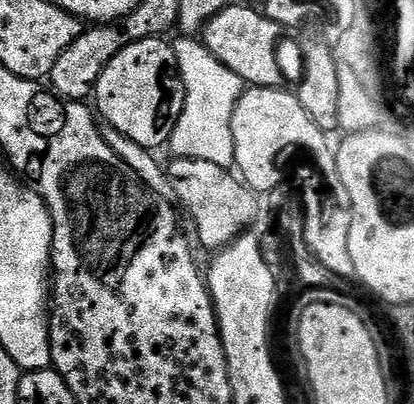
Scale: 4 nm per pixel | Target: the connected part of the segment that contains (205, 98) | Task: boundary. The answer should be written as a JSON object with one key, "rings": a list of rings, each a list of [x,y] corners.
{"rings":[[[189,35],[178,38],[172,46],[177,66],[181,69],[181,79],[185,82],[185,102],[183,115],[179,115],[179,123],[175,123],[175,131],[169,136],[168,148],[173,149],[173,157],[199,159],[229,169],[235,155],[231,119],[243,92],[243,83],[239,75],[223,67],[223,63],[219,63],[219,59],[215,59],[215,55],[211,55],[209,48],[200,40]]]}

